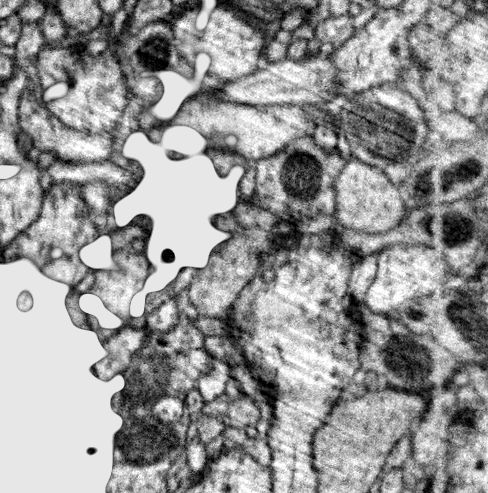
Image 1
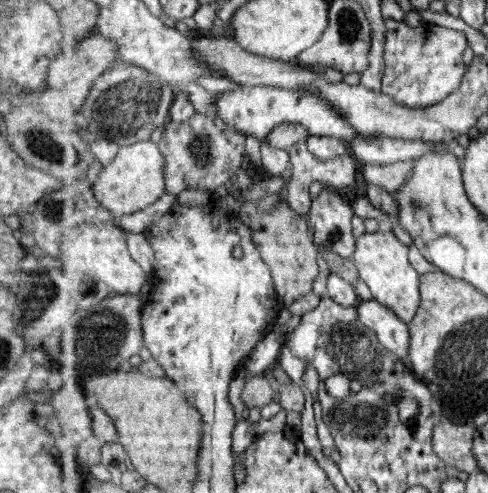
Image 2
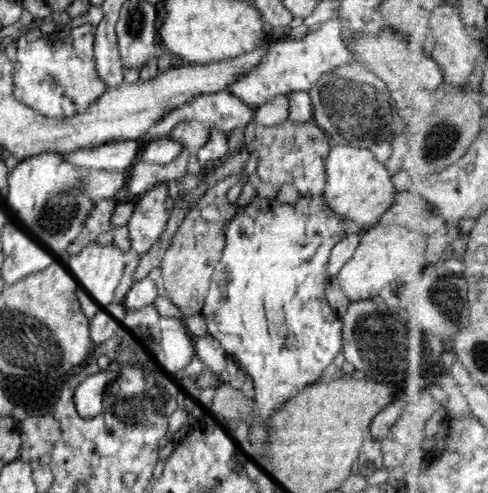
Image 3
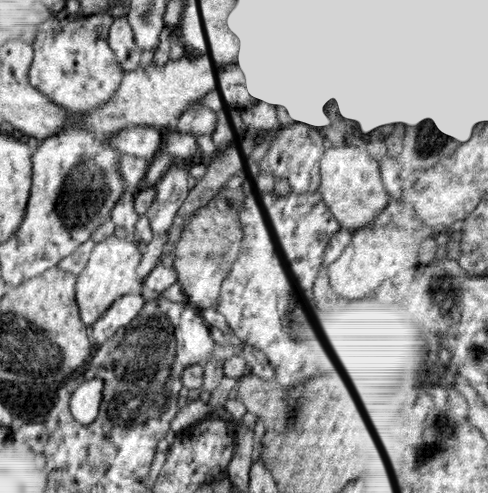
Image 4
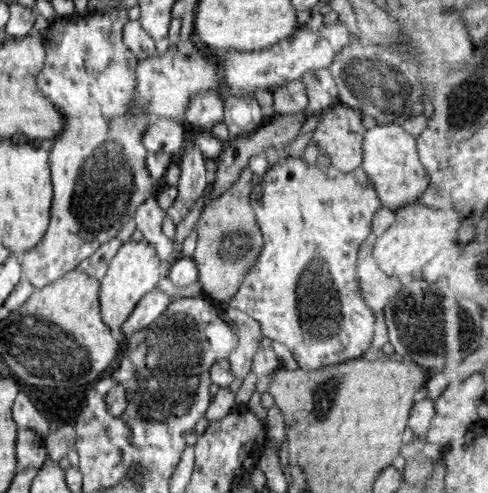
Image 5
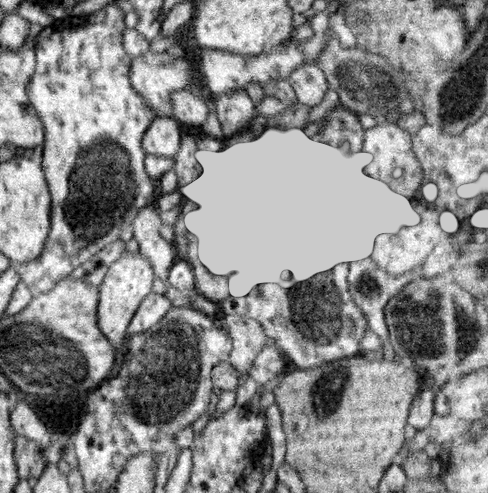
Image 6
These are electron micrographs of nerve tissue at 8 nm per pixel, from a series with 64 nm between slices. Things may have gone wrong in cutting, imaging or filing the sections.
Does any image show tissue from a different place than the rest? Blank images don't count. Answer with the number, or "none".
none

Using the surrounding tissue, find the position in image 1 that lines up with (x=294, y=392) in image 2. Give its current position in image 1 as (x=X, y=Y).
(x=213, y=414)

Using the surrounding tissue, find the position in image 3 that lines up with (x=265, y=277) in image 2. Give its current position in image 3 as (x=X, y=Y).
(x=216, y=283)

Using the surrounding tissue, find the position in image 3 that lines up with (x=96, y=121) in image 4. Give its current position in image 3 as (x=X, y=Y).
(x=77, y=134)

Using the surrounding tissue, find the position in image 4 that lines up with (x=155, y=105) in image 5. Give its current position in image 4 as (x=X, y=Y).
(x=140, y=107)

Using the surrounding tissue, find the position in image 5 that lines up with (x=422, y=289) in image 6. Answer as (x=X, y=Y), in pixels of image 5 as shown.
(x=426, y=289)

